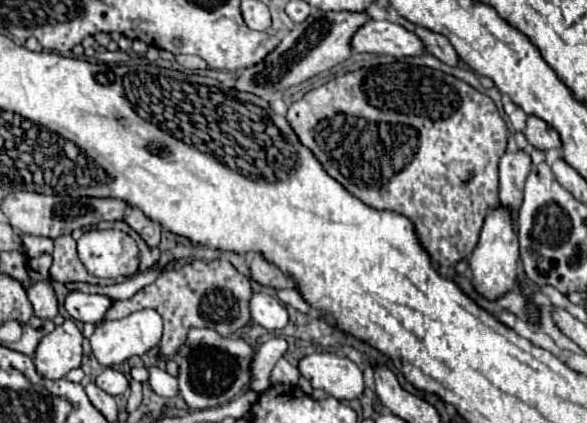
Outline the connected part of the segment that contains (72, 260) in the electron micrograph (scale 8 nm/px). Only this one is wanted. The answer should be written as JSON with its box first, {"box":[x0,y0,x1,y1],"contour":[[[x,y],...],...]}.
{"box":[50,235,98,283],"contour":[[[70,235],[58,237],[54,241],[54,263],[50,267],[50,275],[54,281],[58,283],[66,283],[66,281],[88,281],[88,283],[96,283],[98,279],[92,277],[82,261],[76,255],[76,241]]]}

